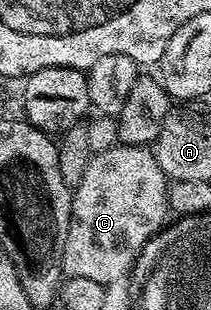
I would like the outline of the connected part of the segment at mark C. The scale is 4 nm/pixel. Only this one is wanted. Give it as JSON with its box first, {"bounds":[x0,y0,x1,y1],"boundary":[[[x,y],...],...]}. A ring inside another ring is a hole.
{"bounds":[62,143,167,287],"boundary":[[[119,143],[103,153],[93,154],[84,179],[72,189],[70,230],[62,256],[63,274],[96,279],[96,283],[107,287],[122,276],[125,278],[141,249],[167,224],[167,188],[167,175],[154,158],[153,148]]]}

